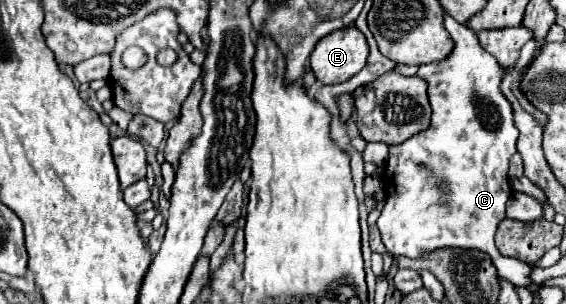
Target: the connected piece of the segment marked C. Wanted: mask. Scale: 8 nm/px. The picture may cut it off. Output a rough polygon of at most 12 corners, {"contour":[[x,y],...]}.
{"contour":[[451,16],[419,66],[431,126],[391,146],[391,256],[477,248],[495,230],[519,130],[503,68]]}

